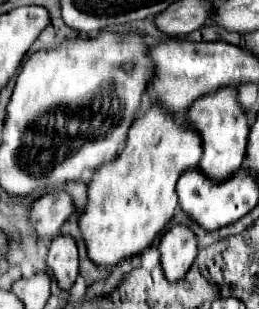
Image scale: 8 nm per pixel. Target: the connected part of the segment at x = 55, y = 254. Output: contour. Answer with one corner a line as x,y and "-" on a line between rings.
56,237
50,243
46,257
48,273
56,279
58,287
68,291
78,277
78,247
72,237

